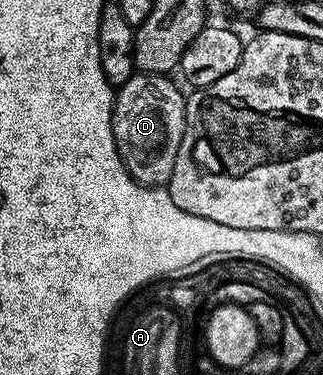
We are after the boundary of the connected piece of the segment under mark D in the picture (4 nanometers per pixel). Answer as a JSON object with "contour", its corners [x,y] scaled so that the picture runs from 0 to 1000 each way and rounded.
{"contour":[[[424,192],[365,232],[347,275],[347,349],[372,424],[418,485],[517,499],[576,341],[576,251],[502,197]]]}

